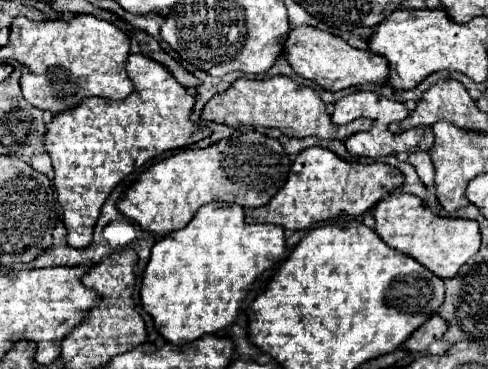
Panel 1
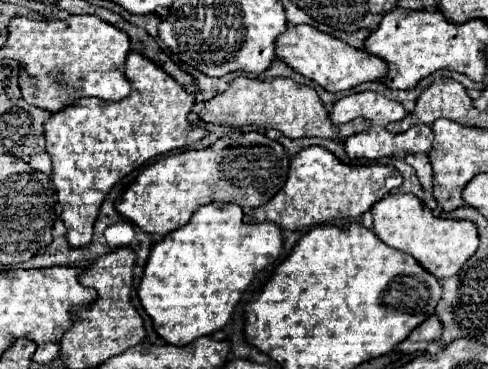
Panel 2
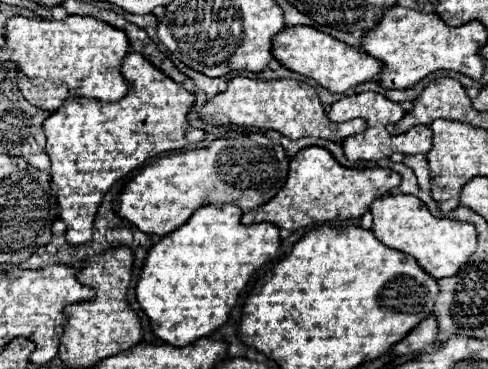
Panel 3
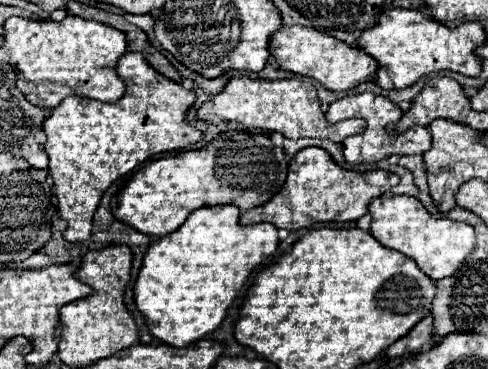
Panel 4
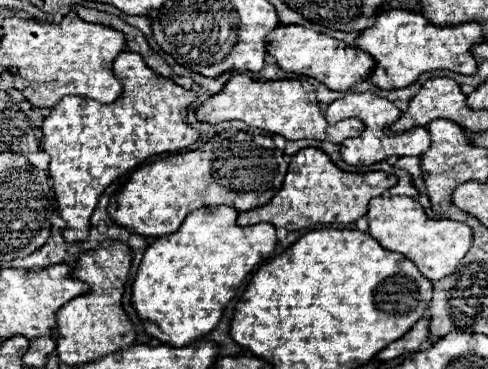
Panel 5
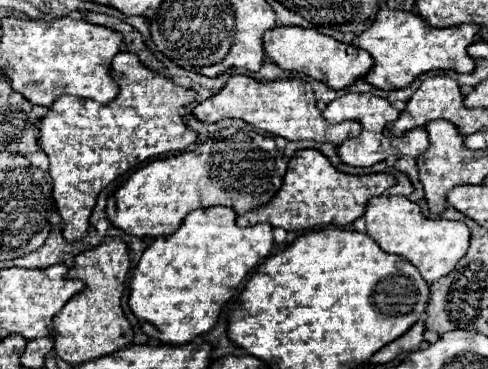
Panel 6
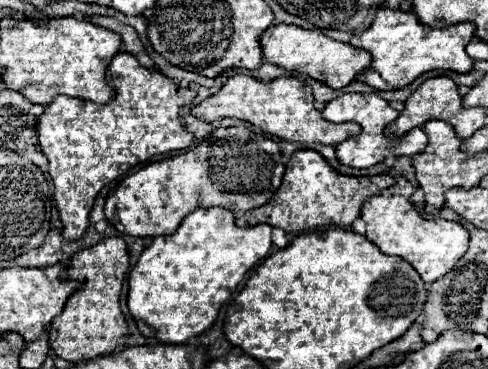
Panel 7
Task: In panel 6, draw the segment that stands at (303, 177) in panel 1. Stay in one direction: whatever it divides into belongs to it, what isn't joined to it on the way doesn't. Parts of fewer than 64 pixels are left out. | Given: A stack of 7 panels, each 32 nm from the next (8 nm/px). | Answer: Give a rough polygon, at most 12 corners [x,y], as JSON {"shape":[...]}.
{"shape":[[298,150],[276,196],[238,226],[348,226],[392,174],[350,176]]}

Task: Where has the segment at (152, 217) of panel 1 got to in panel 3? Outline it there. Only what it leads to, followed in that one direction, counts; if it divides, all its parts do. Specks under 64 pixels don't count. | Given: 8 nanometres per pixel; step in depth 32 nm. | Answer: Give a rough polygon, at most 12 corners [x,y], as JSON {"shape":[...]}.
{"shape":[[262,132],[162,156],[114,212],[166,236],[208,204],[252,210],[286,184]]}

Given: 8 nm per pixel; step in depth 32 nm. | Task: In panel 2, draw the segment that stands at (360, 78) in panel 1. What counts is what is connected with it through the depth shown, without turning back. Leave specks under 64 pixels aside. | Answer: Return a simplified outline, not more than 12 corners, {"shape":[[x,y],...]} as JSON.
{"shape":[[288,26],[276,56],[328,92],[382,80],[386,64],[312,26]]}

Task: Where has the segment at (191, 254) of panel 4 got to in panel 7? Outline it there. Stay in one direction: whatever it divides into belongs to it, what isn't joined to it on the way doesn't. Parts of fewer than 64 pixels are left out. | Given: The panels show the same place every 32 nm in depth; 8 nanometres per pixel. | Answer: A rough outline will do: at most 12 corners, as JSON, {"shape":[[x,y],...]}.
{"shape":[[190,212],[128,276],[146,338],[206,332],[272,248],[268,224]]}

